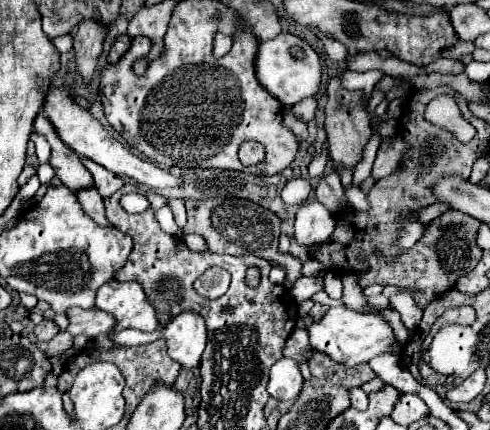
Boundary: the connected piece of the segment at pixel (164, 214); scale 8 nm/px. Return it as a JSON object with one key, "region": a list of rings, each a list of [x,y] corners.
{"region":[[[167,199],[166,204],[155,213],[155,216],[164,232],[173,231],[173,223],[176,225],[176,222],[169,207],[169,199]]]}

